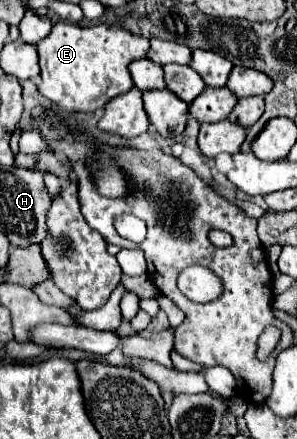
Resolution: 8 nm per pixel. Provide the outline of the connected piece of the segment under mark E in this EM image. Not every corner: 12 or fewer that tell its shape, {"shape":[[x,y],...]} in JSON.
{"shape":[[58,22],[36,44],[38,90],[94,112],[134,88],[148,38]]}

